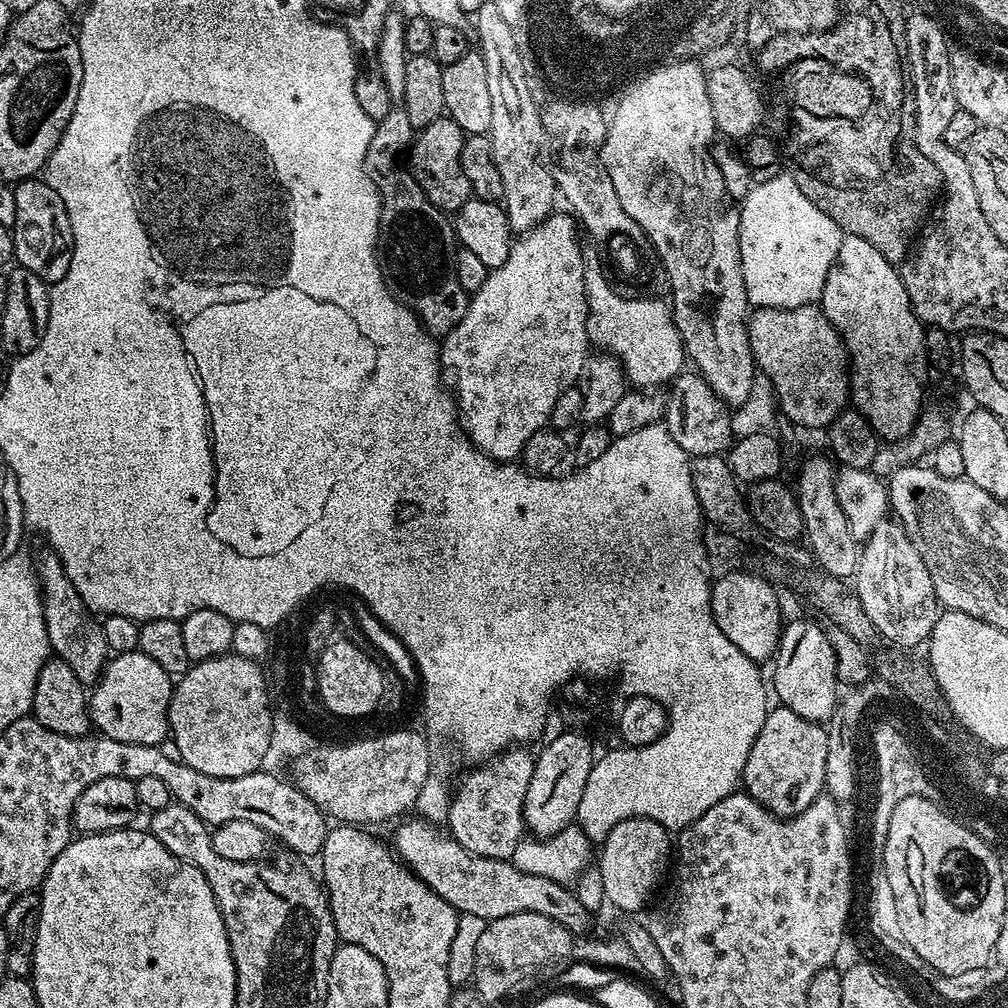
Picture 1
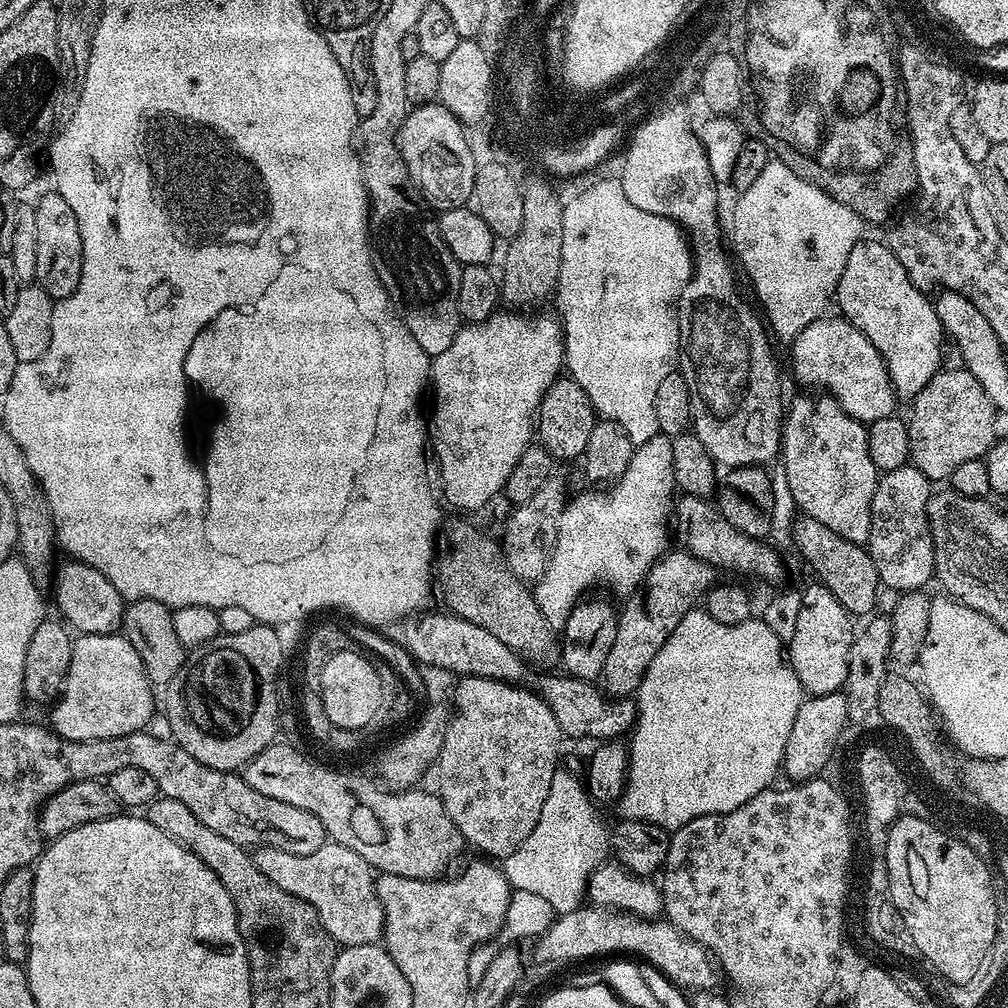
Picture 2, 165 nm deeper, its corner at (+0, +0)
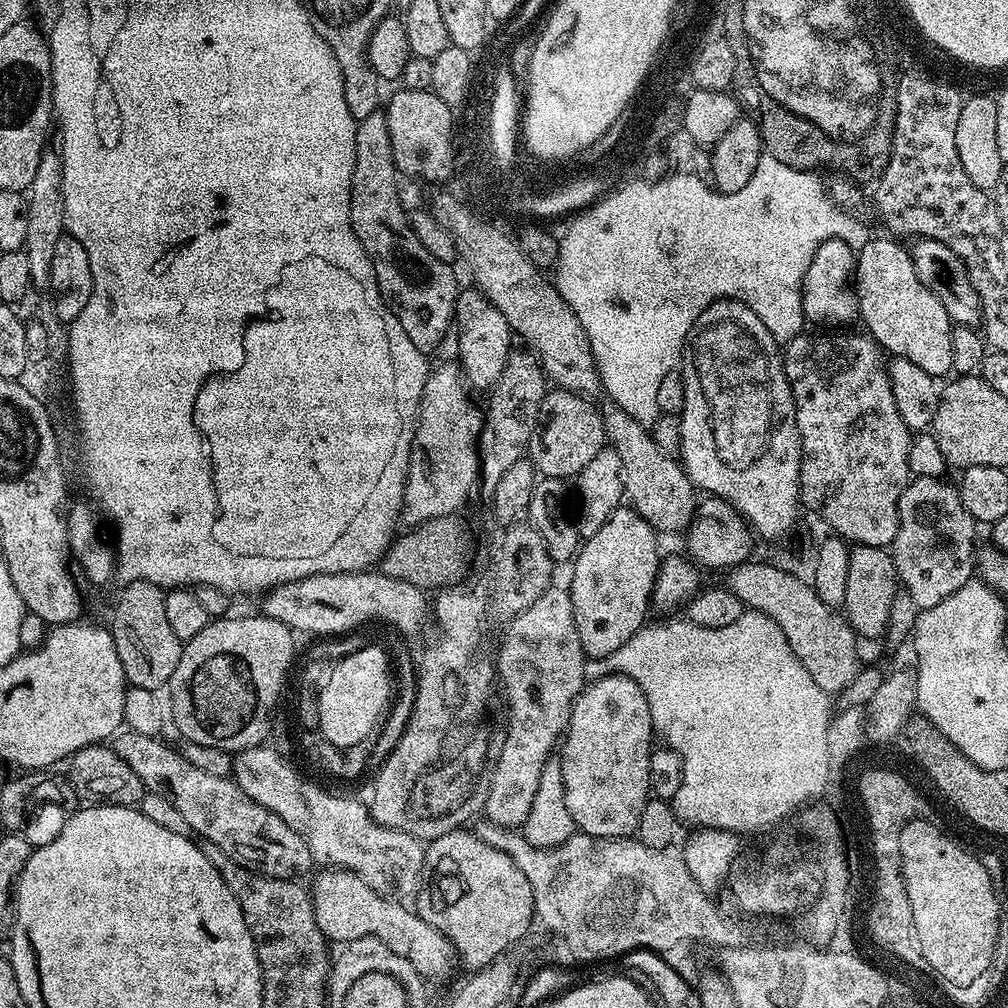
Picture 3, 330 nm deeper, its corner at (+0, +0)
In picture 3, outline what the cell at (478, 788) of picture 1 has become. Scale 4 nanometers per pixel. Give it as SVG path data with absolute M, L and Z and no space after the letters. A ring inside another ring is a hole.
M565 587L546 589L506 627L494 663L510 708L509 729L491 780L484 814L496 825L514 830L523 827L542 770L567 731L573 702L586 683L584 674L588 657L575 625L572 596Z

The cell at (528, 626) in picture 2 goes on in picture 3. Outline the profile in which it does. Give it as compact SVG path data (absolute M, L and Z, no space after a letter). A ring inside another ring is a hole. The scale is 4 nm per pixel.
M453 514L430 519L409 529L408 534L399 535L393 539L387 551L381 553L379 571L386 577L408 581L425 590L436 590L461 581L472 554L472 534L460 518Z

